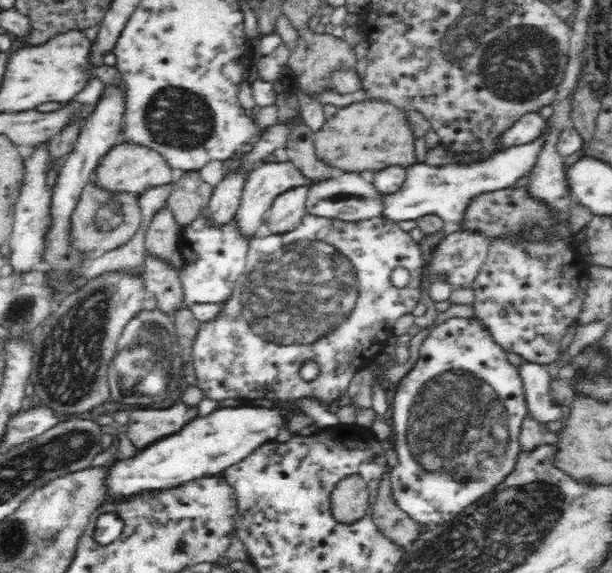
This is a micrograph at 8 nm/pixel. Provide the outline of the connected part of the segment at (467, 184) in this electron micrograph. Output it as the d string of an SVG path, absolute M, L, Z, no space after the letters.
M550 122L540 129L539 135L525 142L492 154L490 158L470 165L427 166L425 163L406 168L407 176L400 190L393 193L380 193L381 216L400 222L414 219L428 213L438 213L443 222L458 224L469 198L482 191L506 188L516 184L519 178L528 176L537 164L540 152L544 150L546 136L550 132Z

